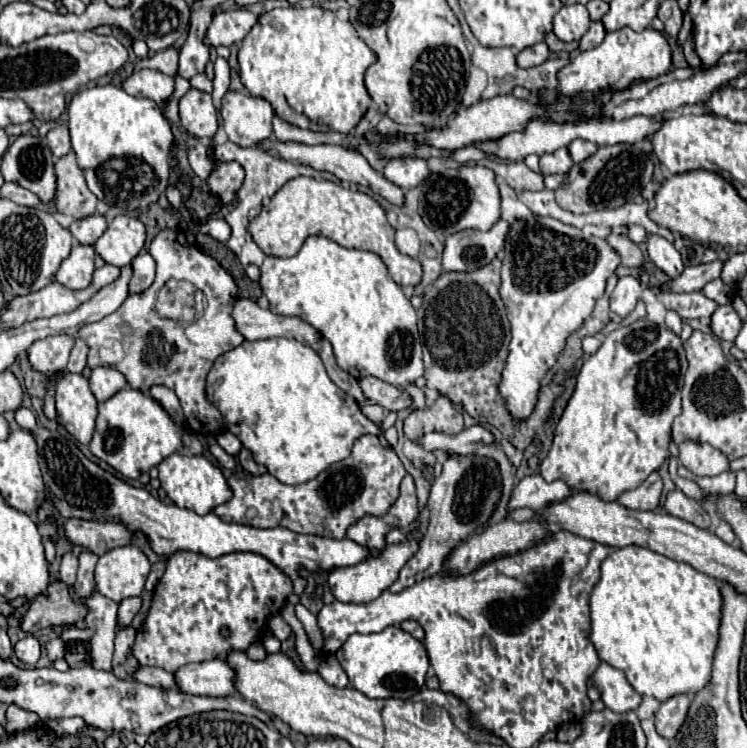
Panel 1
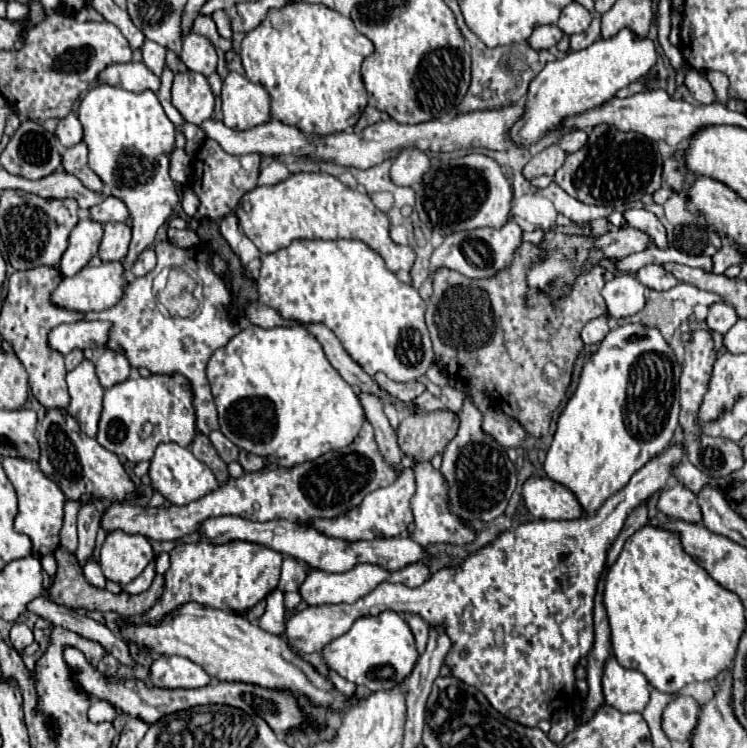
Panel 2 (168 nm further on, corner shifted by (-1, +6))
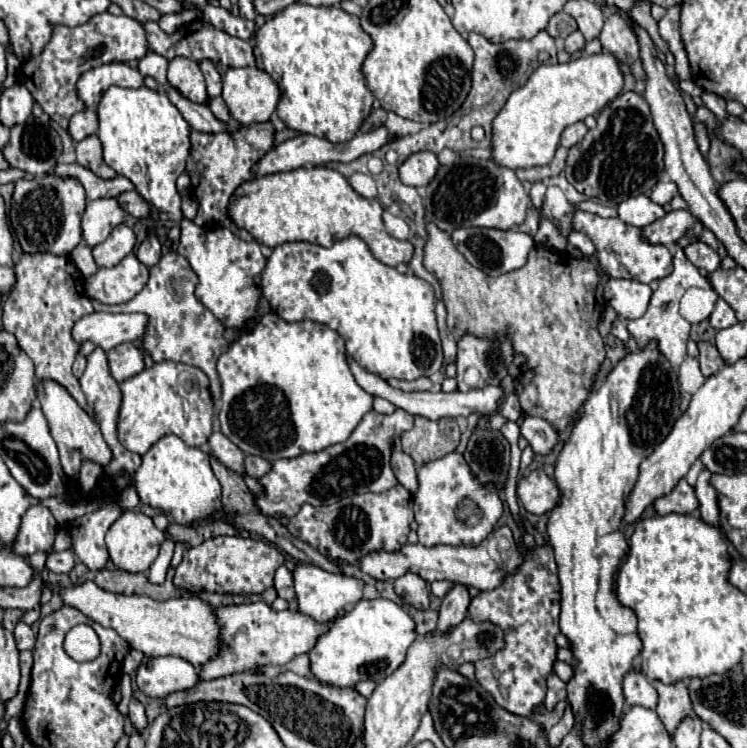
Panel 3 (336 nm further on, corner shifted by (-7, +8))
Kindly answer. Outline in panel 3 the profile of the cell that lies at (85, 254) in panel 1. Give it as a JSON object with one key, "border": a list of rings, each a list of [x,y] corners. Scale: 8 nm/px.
{"border":[[[117,198],[91,200],[83,214],[83,236],[89,246],[103,242],[111,230],[125,220],[125,210],[119,206]]]}

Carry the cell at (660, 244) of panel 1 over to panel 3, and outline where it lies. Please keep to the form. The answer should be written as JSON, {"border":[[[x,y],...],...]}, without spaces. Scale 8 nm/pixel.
{"border":[[[647,194],[633,196],[633,198],[617,204],[617,218],[631,226],[643,228],[643,226],[659,220],[661,216],[665,216],[665,210],[659,204],[651,202],[651,198]]]}

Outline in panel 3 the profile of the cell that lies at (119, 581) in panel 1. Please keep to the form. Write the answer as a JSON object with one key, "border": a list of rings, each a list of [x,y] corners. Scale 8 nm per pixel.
{"border":[[[123,512],[109,528],[105,542],[107,542],[107,550],[111,560],[115,562],[117,568],[127,570],[127,572],[145,572],[149,570],[149,564],[153,564],[153,560],[159,554],[159,544],[165,540],[165,532],[157,530],[153,520],[143,514],[143,512]]]}

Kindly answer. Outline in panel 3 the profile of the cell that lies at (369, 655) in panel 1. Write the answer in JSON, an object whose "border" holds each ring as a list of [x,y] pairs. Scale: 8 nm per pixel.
{"border":[[[387,598],[359,600],[351,610],[337,614],[329,630],[323,632],[309,650],[311,674],[319,682],[335,688],[353,688],[361,680],[379,682],[403,664],[407,648],[415,638],[415,622],[403,606]]]}

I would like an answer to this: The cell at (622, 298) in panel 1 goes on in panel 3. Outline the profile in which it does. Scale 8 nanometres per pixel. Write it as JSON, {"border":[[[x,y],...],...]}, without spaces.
{"border":[[[611,278],[605,286],[607,304],[625,320],[641,318],[649,306],[651,288],[637,280]]]}

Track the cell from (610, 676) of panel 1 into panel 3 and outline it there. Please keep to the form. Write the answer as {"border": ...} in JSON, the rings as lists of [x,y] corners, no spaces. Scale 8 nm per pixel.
{"border":[[[629,672],[623,680],[623,694],[629,706],[643,706],[655,710],[657,706],[657,690],[643,676],[643,672]]]}

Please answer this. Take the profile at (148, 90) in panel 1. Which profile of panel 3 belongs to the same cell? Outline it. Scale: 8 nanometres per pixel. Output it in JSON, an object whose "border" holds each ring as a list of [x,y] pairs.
{"border":[[[111,62],[97,68],[91,68],[77,80],[77,96],[81,96],[83,104],[87,108],[95,106],[103,92],[109,86],[125,86],[125,88],[139,88],[143,86],[143,76],[137,68],[123,64],[123,62]]]}

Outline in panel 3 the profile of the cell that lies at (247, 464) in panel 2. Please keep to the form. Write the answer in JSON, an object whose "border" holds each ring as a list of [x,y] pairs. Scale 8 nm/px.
{"border":[[[245,456],[245,474],[253,476],[253,478],[261,478],[265,476],[265,472],[269,472],[271,464],[265,458],[259,456]]]}

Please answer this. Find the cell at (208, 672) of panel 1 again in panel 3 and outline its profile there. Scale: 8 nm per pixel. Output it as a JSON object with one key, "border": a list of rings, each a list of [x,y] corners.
{"border":[[[179,656],[151,658],[137,670],[137,686],[149,698],[165,698],[179,690],[189,690],[197,684],[199,676],[193,664]]]}

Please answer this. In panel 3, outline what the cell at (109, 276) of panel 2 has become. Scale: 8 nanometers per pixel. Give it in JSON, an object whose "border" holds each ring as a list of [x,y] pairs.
{"border":[[[135,254],[125,256],[117,266],[99,268],[85,280],[85,292],[103,304],[129,302],[147,284],[147,268]]]}

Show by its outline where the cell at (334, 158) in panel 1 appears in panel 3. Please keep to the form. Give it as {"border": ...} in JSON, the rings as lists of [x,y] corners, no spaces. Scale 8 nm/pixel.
{"border":[[[145,76],[145,86],[151,88],[151,90],[157,90],[161,94],[165,94],[171,104],[175,104],[179,108],[179,112],[183,114],[183,118],[191,124],[193,130],[199,130],[199,132],[233,132],[235,126],[233,124],[223,124],[219,122],[213,112],[209,110],[207,104],[195,104],[191,100],[187,100],[183,94],[179,94],[175,88],[171,86],[165,86],[161,82],[157,82],[155,78],[151,76]]]}

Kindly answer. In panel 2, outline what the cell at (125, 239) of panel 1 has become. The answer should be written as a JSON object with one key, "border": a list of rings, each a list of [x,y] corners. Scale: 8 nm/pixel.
{"border":[[[109,222],[105,226],[105,234],[99,246],[99,258],[103,262],[115,262],[115,260],[123,260],[129,248],[129,240],[131,240],[131,228],[127,222]]]}

